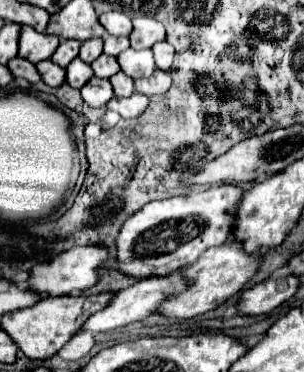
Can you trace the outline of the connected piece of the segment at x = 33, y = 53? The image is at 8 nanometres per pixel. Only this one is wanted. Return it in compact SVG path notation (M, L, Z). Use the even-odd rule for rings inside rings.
M28 25L20 29L20 49L18 49L18 57L24 57L28 61L32 61L34 65L50 59L52 53L56 51L60 39L58 37L50 37L48 33L38 33L36 29L30 29Z

